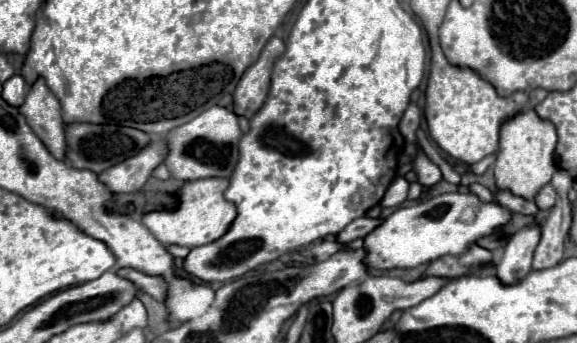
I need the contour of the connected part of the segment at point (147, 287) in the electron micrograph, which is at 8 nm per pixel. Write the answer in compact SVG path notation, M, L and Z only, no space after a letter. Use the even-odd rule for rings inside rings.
M119 268L117 274L135 282L143 292L147 292L155 300L165 302L165 294L169 292L169 282L165 282L165 278L153 278L149 274L141 274L139 270L133 270L133 268Z

